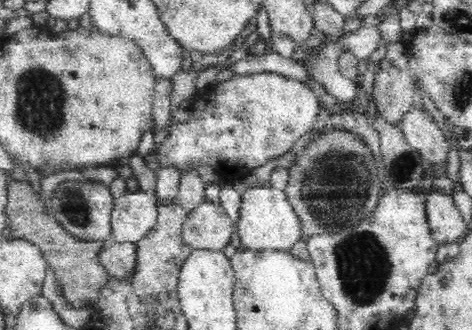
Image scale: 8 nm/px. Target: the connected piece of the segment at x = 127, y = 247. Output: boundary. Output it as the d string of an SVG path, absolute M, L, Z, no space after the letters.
M113 240L103 244L103 250L98 254L98 261L106 267L111 276L124 280L134 276L137 258L136 244L130 242L118 243Z

